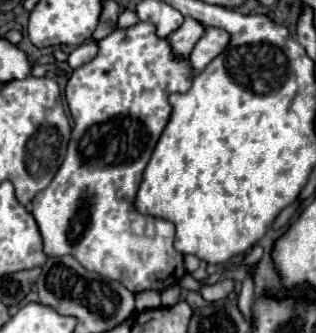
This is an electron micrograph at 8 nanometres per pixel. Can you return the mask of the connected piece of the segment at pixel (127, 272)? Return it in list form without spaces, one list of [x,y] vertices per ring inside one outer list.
[[[137,23],[127,31],[115,29],[99,41],[97,57],[73,71],[65,87],[67,105],[75,121],[67,155],[49,187],[33,197],[33,217],[39,225],[45,253],[49,257],[73,255],[87,271],[121,281],[133,293],[145,289],[163,291],[165,287],[179,283],[185,275],[185,267],[183,255],[173,247],[175,225],[165,219],[141,215],[135,209],[135,195],[151,153],[171,117],[167,97],[171,93],[189,91],[189,77],[189,61],[175,59],[171,47],[167,47],[167,39],[159,39],[151,23]]]

